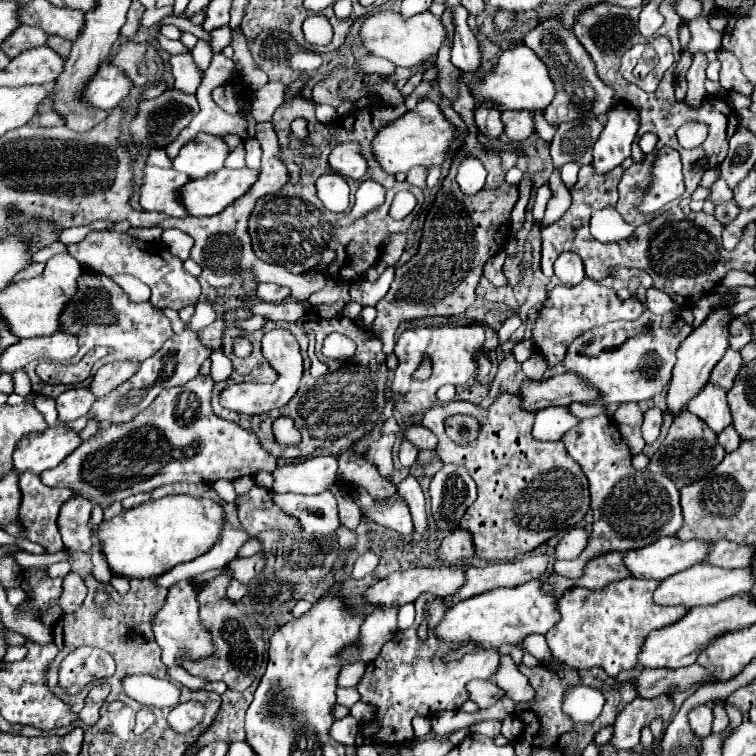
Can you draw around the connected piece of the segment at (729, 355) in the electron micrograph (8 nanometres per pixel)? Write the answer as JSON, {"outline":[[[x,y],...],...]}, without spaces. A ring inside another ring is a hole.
{"outline":[[[728,347],[728,351],[726,351],[724,357],[718,361],[718,365],[716,365],[716,369],[712,371],[712,377],[710,377],[708,381],[712,381],[714,385],[720,385],[722,389],[728,391],[728,389],[732,387],[732,381],[734,381],[736,373],[738,373],[740,365],[742,365],[740,353],[734,351],[732,347]]]}

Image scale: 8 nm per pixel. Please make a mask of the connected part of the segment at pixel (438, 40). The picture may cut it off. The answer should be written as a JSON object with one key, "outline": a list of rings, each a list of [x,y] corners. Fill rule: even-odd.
{"outline":[[[380,11],[370,15],[362,25],[362,41],[366,49],[378,57],[384,57],[392,61],[396,67],[418,67],[428,57],[436,55],[442,43],[446,41],[446,29],[442,25],[442,19],[432,15],[430,11],[418,13],[406,21],[402,21],[400,13],[394,11]]]}

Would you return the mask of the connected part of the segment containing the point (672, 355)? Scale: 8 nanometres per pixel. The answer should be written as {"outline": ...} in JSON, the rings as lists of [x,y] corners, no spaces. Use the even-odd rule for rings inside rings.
{"outline":[[[644,311],[634,321],[614,321],[580,335],[564,357],[564,367],[582,375],[590,385],[602,391],[604,405],[620,405],[628,401],[644,401],[662,393],[670,383],[672,367],[676,363],[676,349],[692,333],[692,325],[684,323],[674,313],[654,315]]]}

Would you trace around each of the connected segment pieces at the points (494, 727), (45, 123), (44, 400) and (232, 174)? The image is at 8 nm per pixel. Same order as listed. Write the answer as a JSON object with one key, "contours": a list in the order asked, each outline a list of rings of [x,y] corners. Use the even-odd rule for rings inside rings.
{"contours":[[[[482,721],[470,726],[470,733],[480,733],[480,735],[488,735],[490,738],[500,735],[501,721]]],[[[44,111],[38,115],[38,125],[40,127],[52,127],[52,125],[62,125],[64,121],[60,117],[56,117],[56,113],[52,111]]],[[[36,395],[38,399],[34,399],[36,403],[36,409],[44,415],[44,419],[46,419],[46,423],[48,423],[48,427],[54,427],[56,423],[58,423],[58,415],[56,415],[56,407],[54,407],[54,399],[50,399],[50,397],[42,397],[42,395]]],[[[220,169],[204,179],[192,179],[180,189],[182,203],[194,217],[210,217],[222,213],[238,197],[248,193],[256,183],[256,169]]]]}

